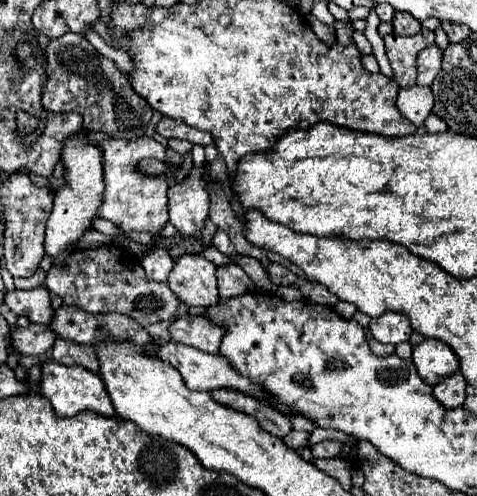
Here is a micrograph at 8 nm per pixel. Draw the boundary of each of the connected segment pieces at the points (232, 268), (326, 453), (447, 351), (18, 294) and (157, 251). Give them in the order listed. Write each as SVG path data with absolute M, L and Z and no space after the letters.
M227 263L227 265L221 265L217 269L217 291L219 291L219 297L231 299L231 297L239 297L239 295L251 293L253 289L255 289L253 281L247 277L247 273L239 265Z
M321 441L321 443L313 445L311 451L313 451L313 457L321 457L321 459L339 457L339 453L341 453L341 443L339 443L339 441Z
M425 339L413 347L413 363L423 381L435 385L459 369L459 361L447 343Z
M45 287L5 293L5 305L15 315L25 315L31 323L45 327L51 327L51 321L55 317L55 309L51 307L51 293Z
M151 247L149 253L143 257L147 263L147 277L153 281L167 281L171 273L173 259L165 247Z

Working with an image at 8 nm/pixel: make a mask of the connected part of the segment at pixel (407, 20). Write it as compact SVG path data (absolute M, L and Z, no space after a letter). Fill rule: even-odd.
M395 13L393 27L399 35L417 35L421 31L421 21L411 17L411 13Z

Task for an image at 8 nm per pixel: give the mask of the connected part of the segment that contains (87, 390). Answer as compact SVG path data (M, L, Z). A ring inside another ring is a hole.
M47 361L43 363L43 373L41 373L41 393L51 401L55 413L59 417L73 417L81 411L95 411L99 415L105 417L117 417L111 399L107 395L107 391L103 389L103 381L99 379L99 375L75 365L75 367L67 367L67 365L59 365L55 361Z

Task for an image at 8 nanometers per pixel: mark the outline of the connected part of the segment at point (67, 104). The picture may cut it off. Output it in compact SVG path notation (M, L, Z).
M65 33L63 37L51 39L45 57L47 79L41 97L43 109L51 113L79 113L87 133L105 133L113 139L139 139L145 133L153 109L131 89L127 75L103 57L83 35Z

